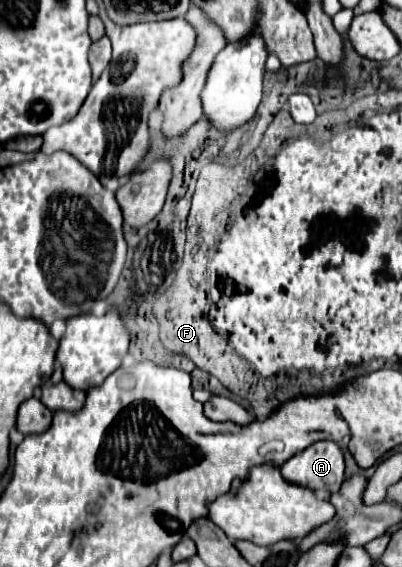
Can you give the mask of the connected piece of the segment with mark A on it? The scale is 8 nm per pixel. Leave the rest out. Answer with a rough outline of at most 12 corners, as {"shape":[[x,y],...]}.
{"shape":[[317,441],[281,465],[293,485],[337,493],[343,451]]}

